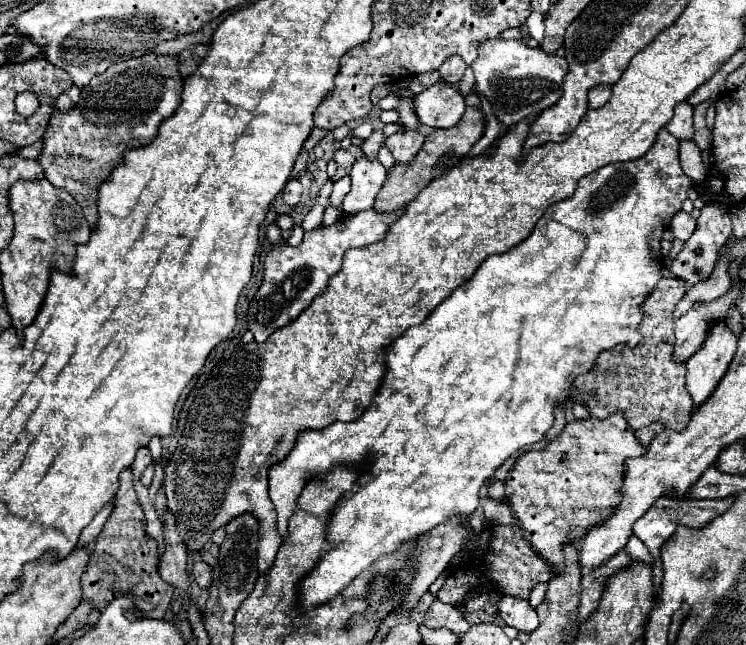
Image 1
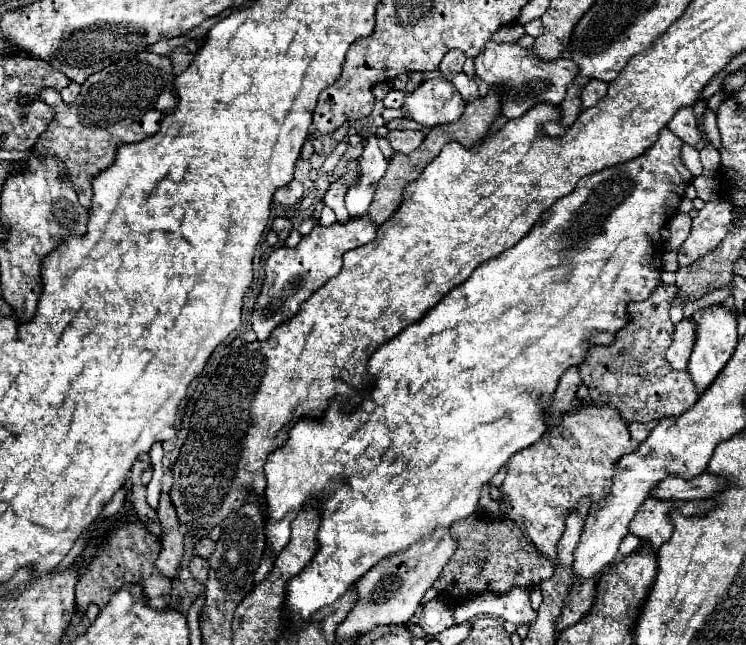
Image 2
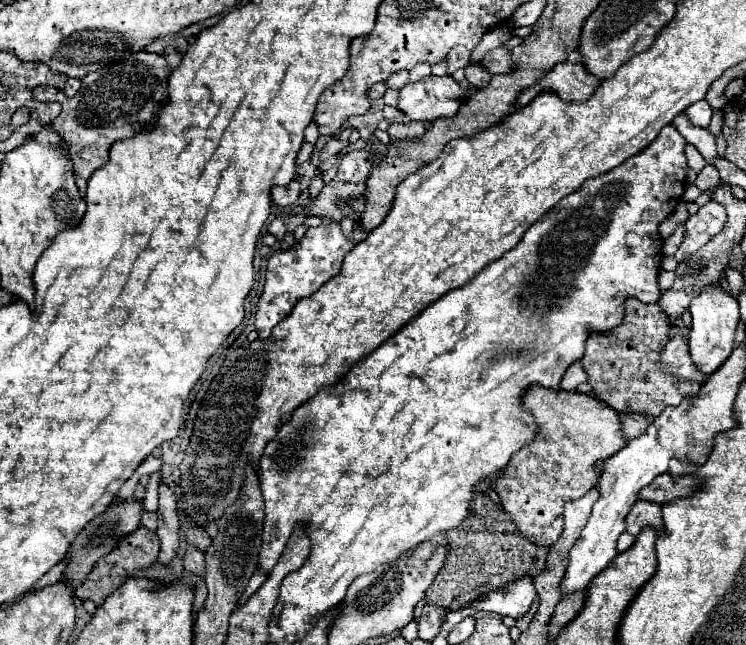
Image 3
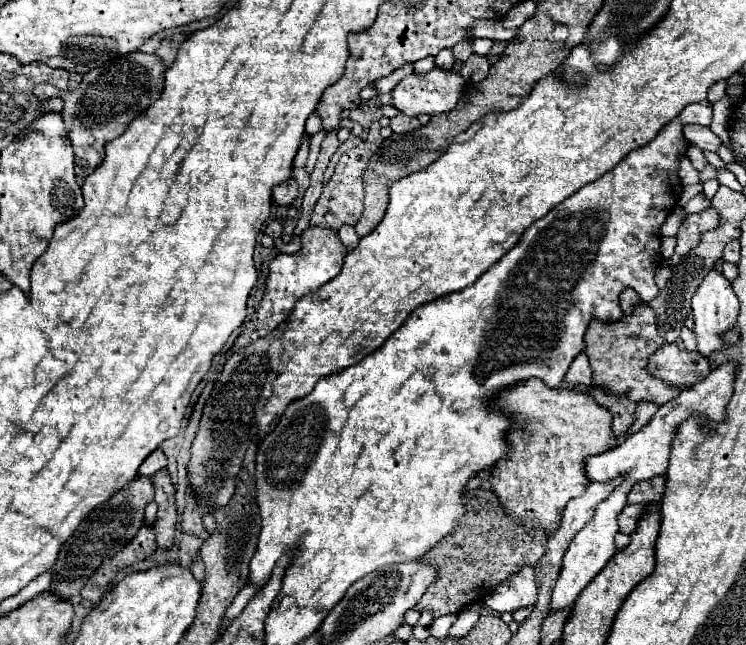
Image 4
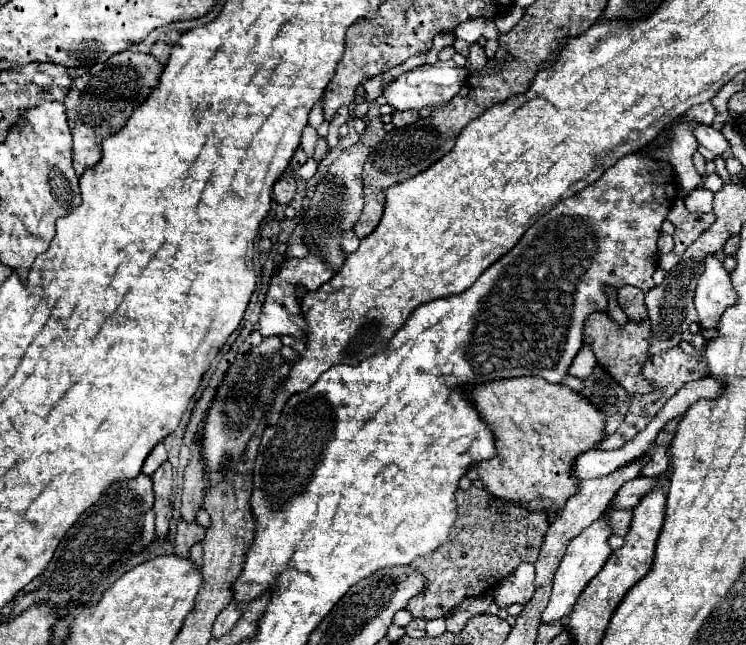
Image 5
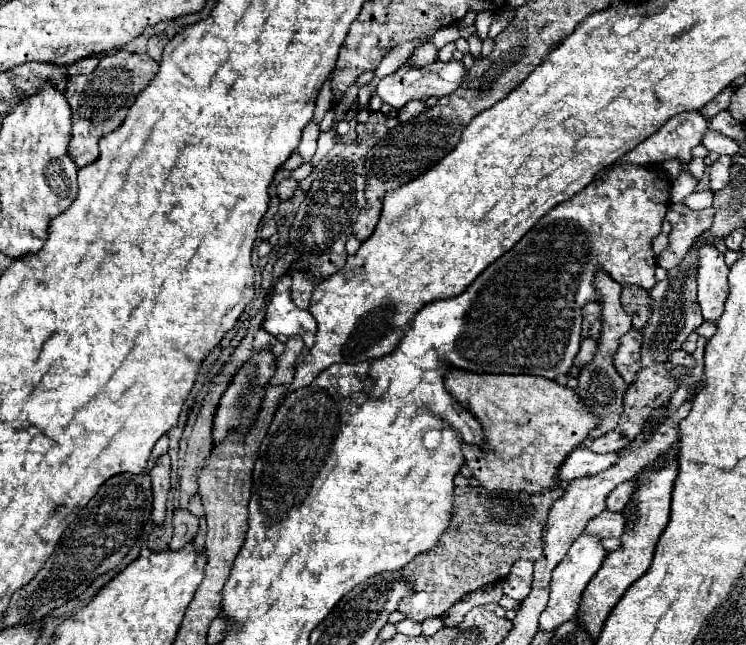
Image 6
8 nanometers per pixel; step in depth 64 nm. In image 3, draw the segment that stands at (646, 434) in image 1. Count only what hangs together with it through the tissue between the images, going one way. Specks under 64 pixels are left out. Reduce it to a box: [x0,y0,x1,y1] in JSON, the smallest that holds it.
[618,412,650,440]

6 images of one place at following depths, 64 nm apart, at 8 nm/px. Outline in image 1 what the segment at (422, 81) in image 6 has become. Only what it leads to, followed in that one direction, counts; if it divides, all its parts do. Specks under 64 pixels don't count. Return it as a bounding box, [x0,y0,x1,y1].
[414,80,464,128]

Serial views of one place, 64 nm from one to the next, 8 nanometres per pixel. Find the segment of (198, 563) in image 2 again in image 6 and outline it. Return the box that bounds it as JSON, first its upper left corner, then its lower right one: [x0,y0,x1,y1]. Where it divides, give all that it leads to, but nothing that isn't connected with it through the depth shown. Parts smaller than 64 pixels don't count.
[170,508,198,550]

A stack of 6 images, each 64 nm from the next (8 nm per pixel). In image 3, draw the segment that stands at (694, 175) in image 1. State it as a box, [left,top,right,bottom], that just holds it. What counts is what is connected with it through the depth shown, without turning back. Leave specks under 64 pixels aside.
[686,146,706,172]

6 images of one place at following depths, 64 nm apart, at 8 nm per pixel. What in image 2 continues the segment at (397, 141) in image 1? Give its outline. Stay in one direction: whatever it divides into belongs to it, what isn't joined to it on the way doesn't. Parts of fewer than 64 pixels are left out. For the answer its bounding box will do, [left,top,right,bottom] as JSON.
[388,130,424,152]

